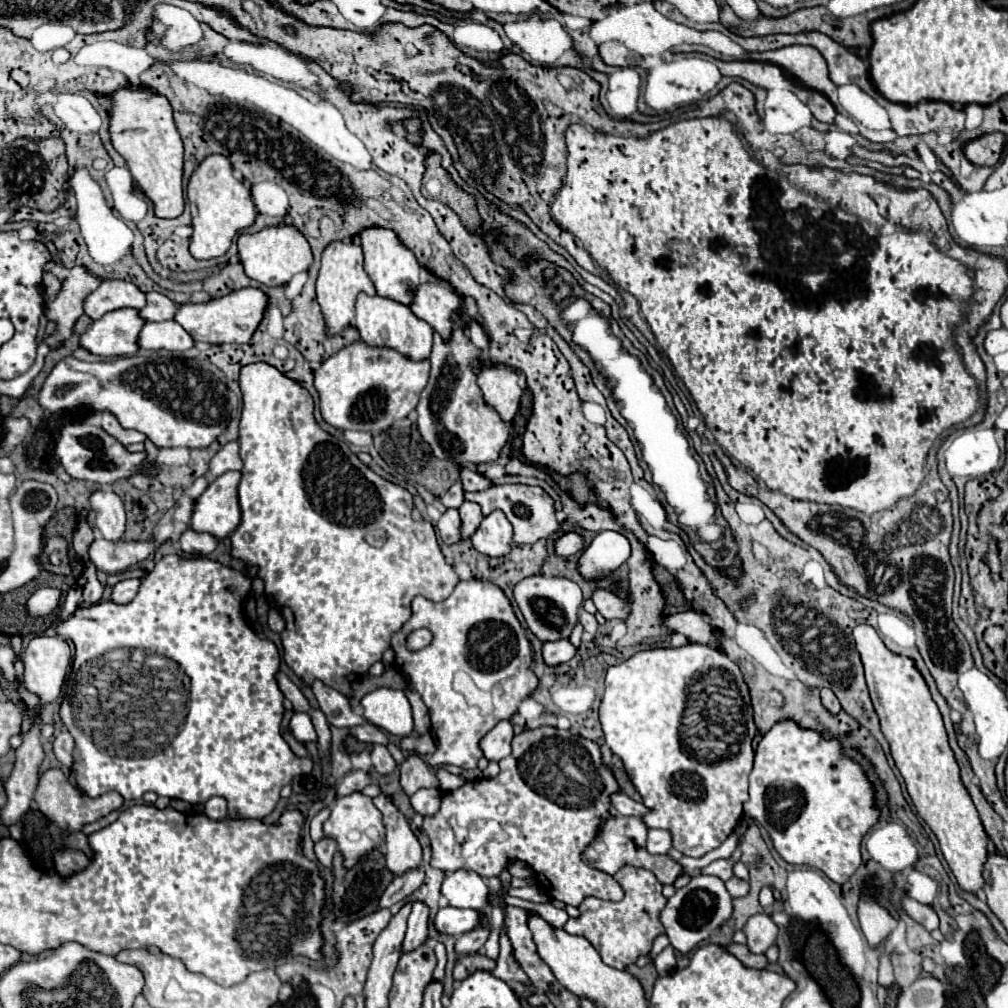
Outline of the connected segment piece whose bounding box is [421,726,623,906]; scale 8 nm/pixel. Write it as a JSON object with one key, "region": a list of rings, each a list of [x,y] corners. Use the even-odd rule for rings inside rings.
{"region":[[[541,726],[537,730],[523,730],[513,738],[513,752],[499,760],[501,772],[495,778],[467,780],[461,788],[447,792],[443,796],[441,808],[435,816],[423,820],[423,834],[431,840],[431,866],[443,872],[455,870],[473,870],[479,876],[491,878],[499,876],[509,862],[521,860],[533,868],[539,888],[553,900],[561,900],[571,906],[579,906],[587,896],[601,900],[621,900],[621,884],[597,870],[591,868],[583,858],[583,850],[599,836],[605,820],[611,818],[611,796],[621,792],[613,772],[601,760],[601,750],[593,740],[571,738],[569,734]]]}

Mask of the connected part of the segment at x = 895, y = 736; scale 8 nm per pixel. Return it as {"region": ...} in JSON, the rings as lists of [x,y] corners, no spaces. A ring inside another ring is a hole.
{"region":[[[859,624],[853,628],[853,638],[865,668],[865,680],[881,720],[881,730],[891,746],[891,756],[899,768],[907,792],[917,814],[927,822],[941,844],[941,852],[963,890],[977,892],[983,888],[983,864],[987,858],[989,836],[983,830],[979,814],[967,788],[961,782],[959,764],[947,742],[941,712],[931,698],[923,674],[917,670],[913,658],[891,652],[875,628]]]}

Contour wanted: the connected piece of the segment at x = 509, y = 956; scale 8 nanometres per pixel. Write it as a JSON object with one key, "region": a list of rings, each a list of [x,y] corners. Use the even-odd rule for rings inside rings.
{"region":[[[505,924],[501,926],[501,932],[499,932],[499,958],[497,958],[497,966],[495,966],[495,970],[491,974],[497,976],[497,978],[501,978],[501,980],[505,980],[507,984],[521,982],[521,984],[527,986],[527,990],[531,994],[537,992],[533,988],[531,980],[527,978],[527,974],[521,970],[521,966],[513,958],[513,948],[511,948],[511,942],[509,942],[509,936],[507,936],[507,926]]]}

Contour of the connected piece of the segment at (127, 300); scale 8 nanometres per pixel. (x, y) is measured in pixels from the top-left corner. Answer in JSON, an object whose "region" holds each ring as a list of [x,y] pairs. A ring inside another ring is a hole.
{"region":[[[103,280],[99,288],[87,296],[85,314],[99,320],[105,312],[117,308],[141,308],[145,306],[145,292],[127,280]]]}

